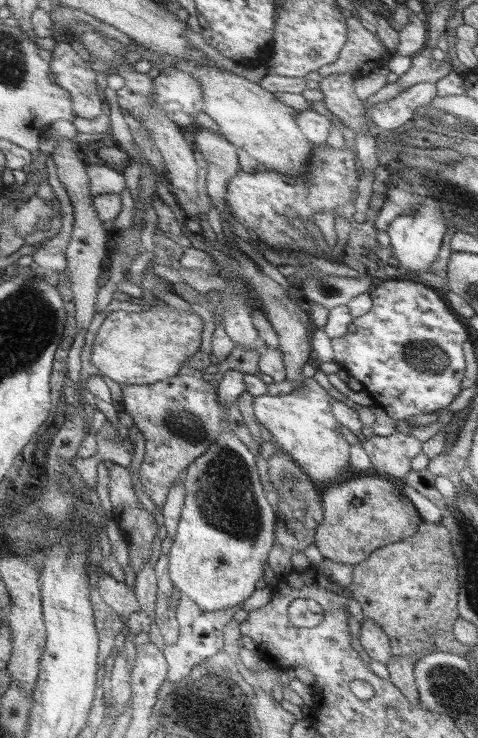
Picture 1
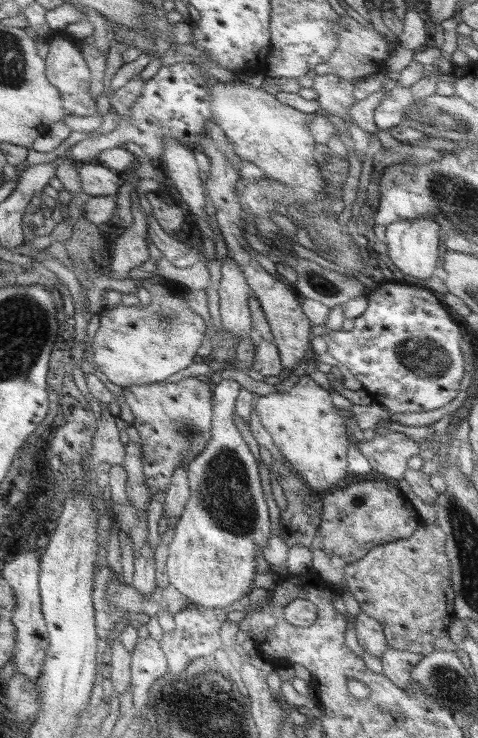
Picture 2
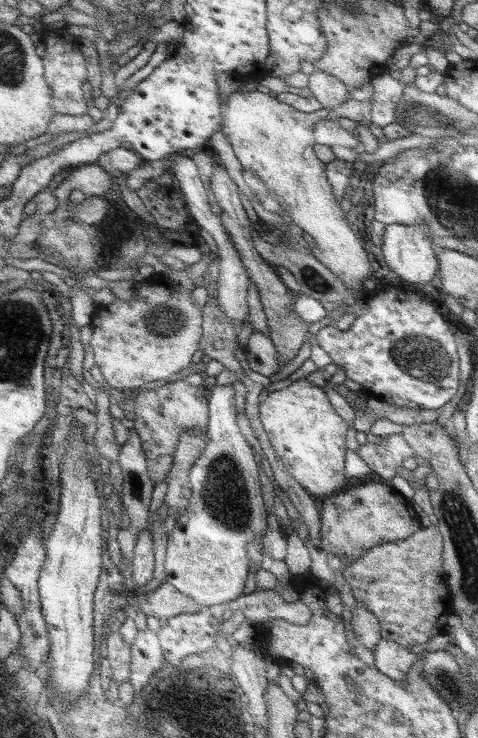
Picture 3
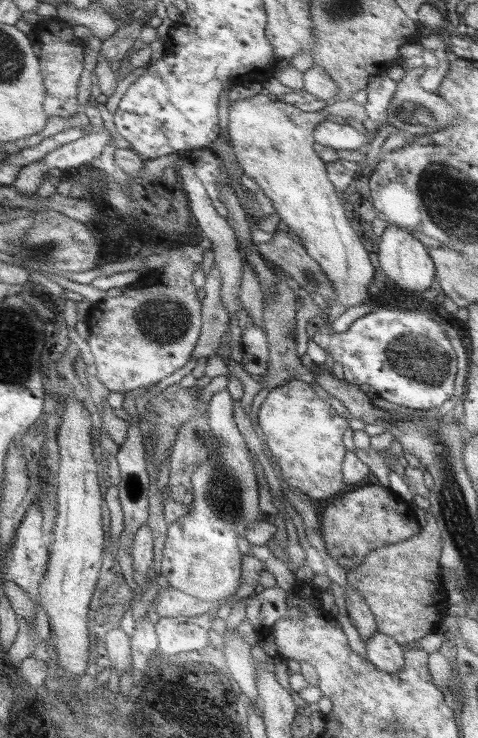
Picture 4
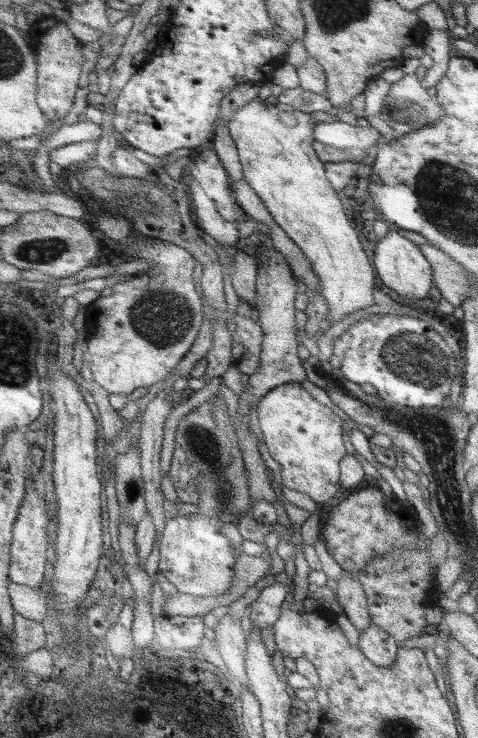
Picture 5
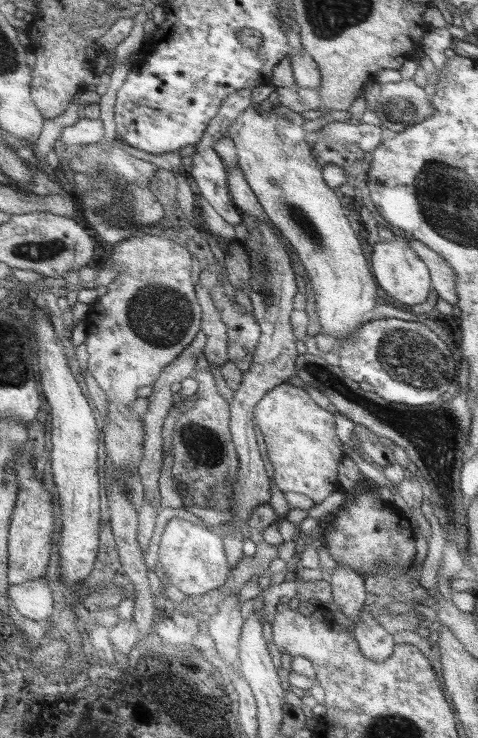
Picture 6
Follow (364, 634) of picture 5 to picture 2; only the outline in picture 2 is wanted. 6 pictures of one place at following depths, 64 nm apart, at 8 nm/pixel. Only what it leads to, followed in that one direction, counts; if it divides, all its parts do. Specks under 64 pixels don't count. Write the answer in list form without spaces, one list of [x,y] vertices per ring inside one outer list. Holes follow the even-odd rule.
[[[385,649],[379,656],[381,663],[381,674],[397,685],[397,688],[406,689],[409,687],[410,670],[414,664],[419,662],[421,656],[408,651],[397,651]]]

